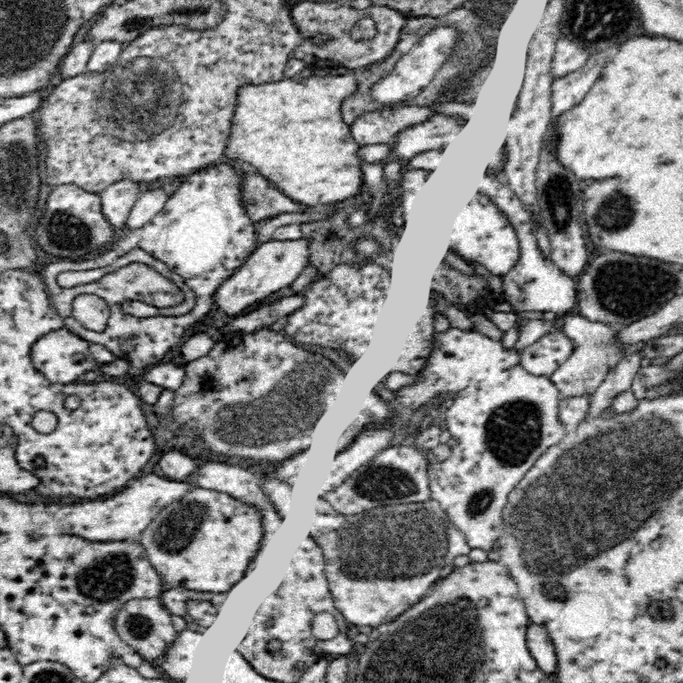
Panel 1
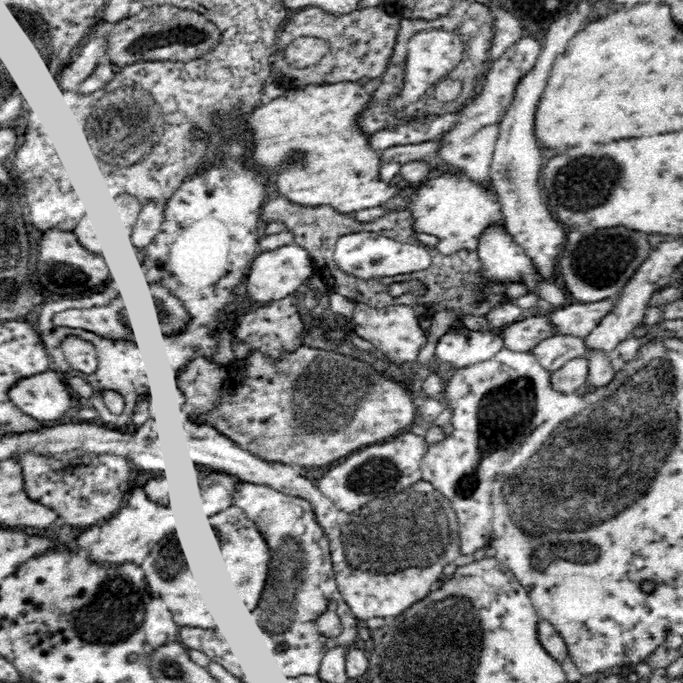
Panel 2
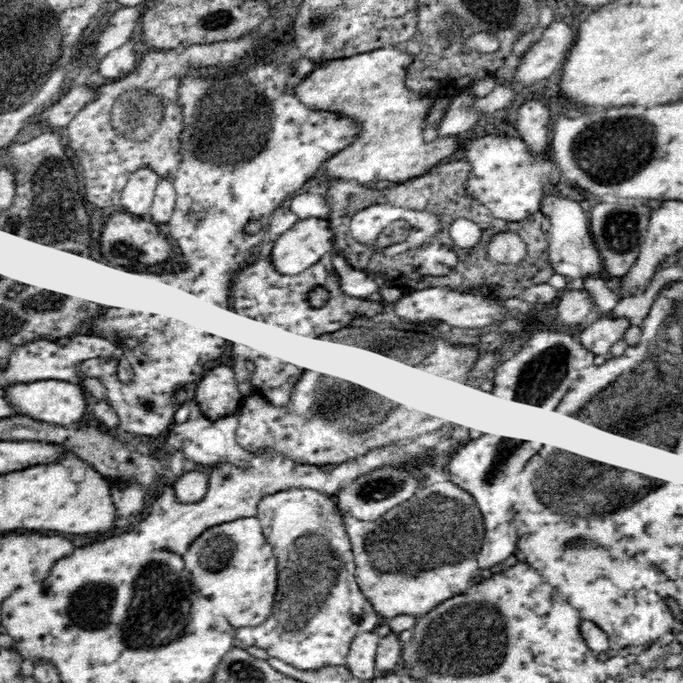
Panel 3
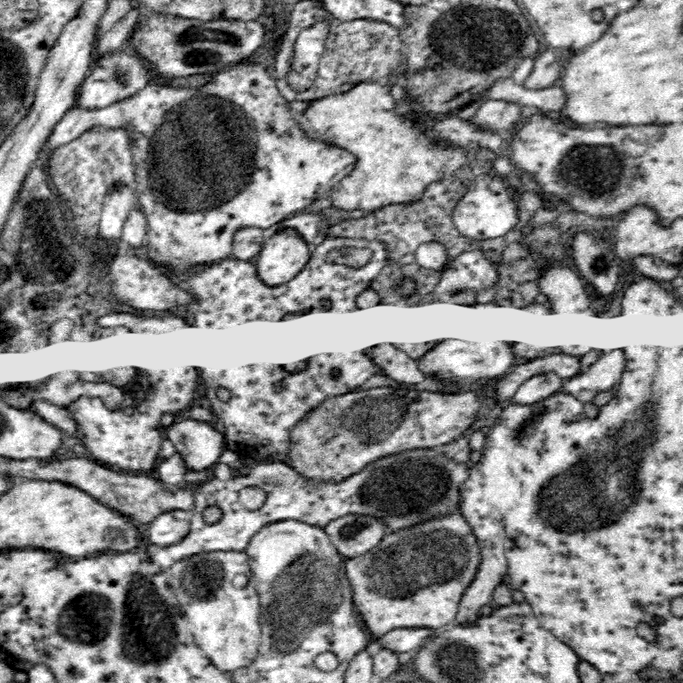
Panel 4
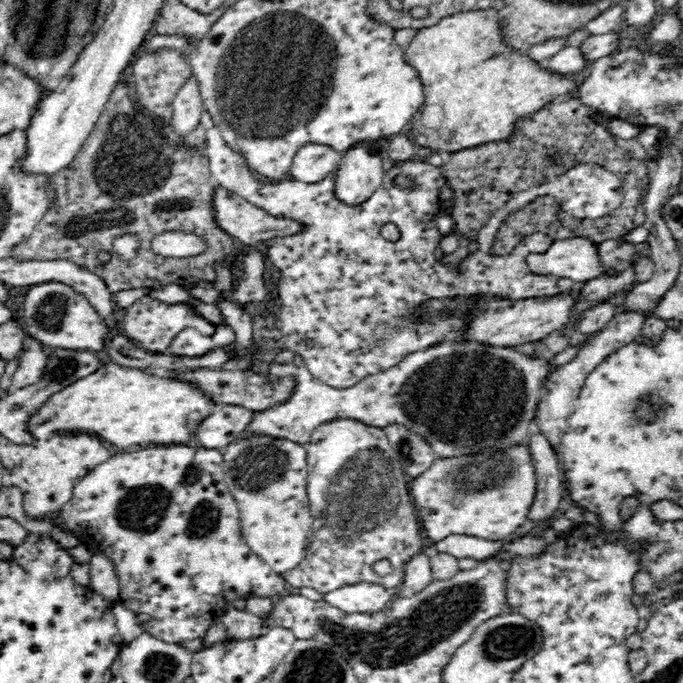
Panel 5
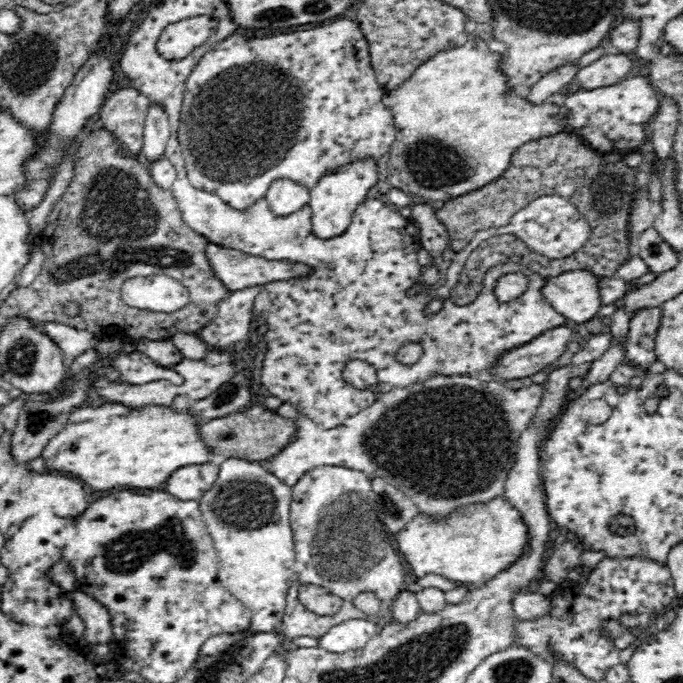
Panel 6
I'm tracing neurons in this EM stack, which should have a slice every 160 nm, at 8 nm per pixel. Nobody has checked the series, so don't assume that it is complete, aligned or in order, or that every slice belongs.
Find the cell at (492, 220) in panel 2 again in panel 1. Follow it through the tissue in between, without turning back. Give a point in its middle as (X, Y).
(473, 227)

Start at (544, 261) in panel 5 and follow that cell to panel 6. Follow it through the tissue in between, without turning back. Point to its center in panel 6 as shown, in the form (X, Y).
(579, 294)

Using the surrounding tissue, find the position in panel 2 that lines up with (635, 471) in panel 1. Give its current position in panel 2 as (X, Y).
(620, 451)

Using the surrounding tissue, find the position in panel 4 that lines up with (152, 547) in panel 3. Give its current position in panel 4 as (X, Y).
(134, 578)

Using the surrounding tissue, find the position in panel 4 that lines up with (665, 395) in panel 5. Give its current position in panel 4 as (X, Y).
(613, 475)

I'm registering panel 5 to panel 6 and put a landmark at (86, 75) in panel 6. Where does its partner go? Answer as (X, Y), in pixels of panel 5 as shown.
(124, 21)

